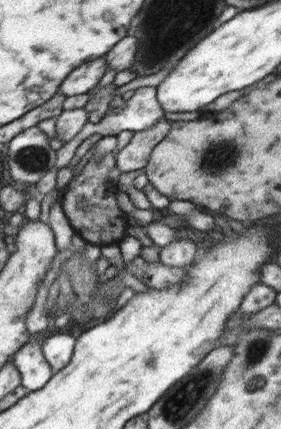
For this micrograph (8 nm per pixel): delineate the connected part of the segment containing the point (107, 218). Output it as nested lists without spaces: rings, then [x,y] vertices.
[[[112,151],[104,154],[98,162],[89,160],[80,174],[68,183],[67,190],[61,191],[62,209],[76,234],[100,247],[122,240],[127,235],[129,225],[125,212],[118,207],[116,195],[106,196],[108,190],[104,190],[106,184],[102,184],[102,180],[108,180],[109,172],[115,165],[115,154]]]

